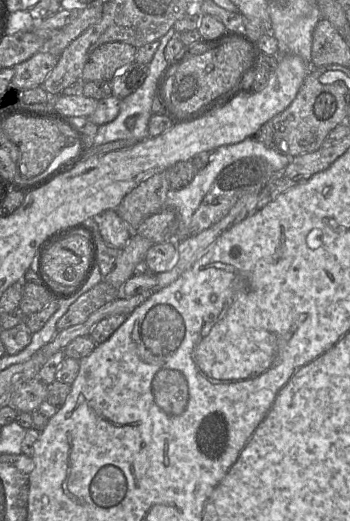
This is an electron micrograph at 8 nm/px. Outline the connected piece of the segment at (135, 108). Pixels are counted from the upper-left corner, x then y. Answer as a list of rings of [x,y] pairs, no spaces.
[[[173,27],[159,39],[159,46],[148,65],[148,73],[144,82],[138,87],[132,94],[128,95],[120,102],[120,110],[117,117],[109,123],[99,126],[97,134],[94,138],[95,145],[102,145],[116,140],[123,139],[136,139],[142,141],[147,139],[149,136],[148,122],[152,116],[152,103],[154,99],[154,88],[156,79],[160,72],[166,65],[167,59],[164,56],[164,50],[169,40],[178,36],[179,33],[173,29]]]

